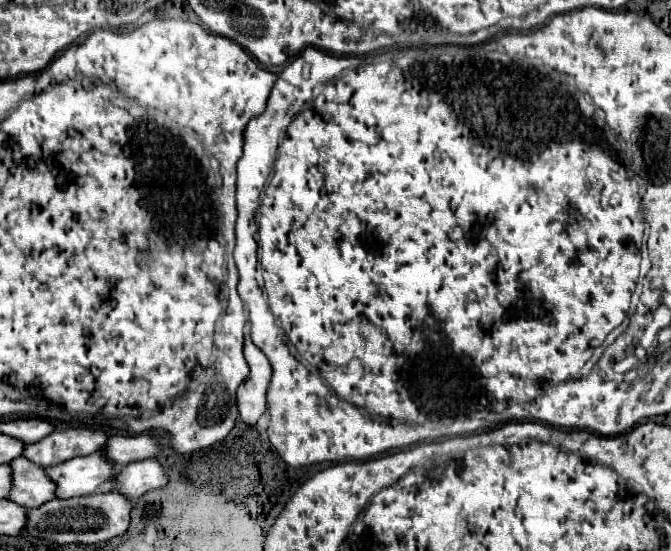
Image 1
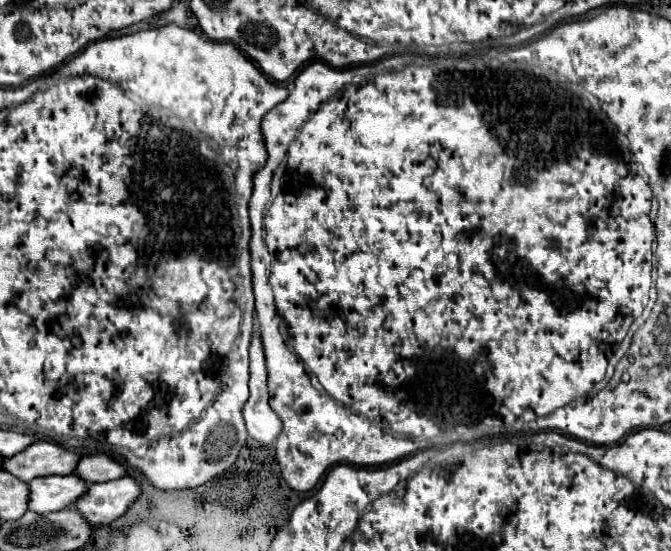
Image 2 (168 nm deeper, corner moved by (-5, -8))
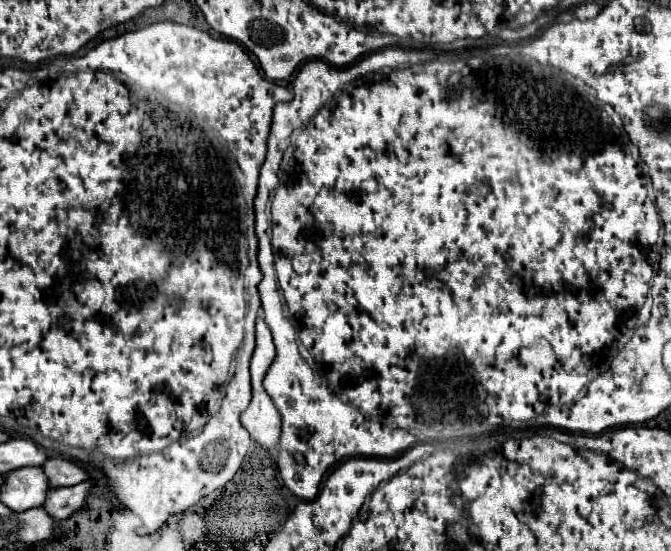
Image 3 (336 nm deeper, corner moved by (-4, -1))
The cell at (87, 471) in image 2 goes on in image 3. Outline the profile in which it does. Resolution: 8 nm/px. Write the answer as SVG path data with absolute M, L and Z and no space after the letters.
M58 455L46 459L42 463L42 471L44 471L46 479L48 479L50 489L78 485L78 483L88 479L88 475L82 469L82 465L74 465L74 461L66 461L66 459L58 457Z

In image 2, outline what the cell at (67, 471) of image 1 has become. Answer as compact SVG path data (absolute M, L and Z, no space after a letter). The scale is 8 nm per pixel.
M77 474L45 476L31 480L29 488L31 488L29 510L49 514L73 506L87 492L87 482Z

